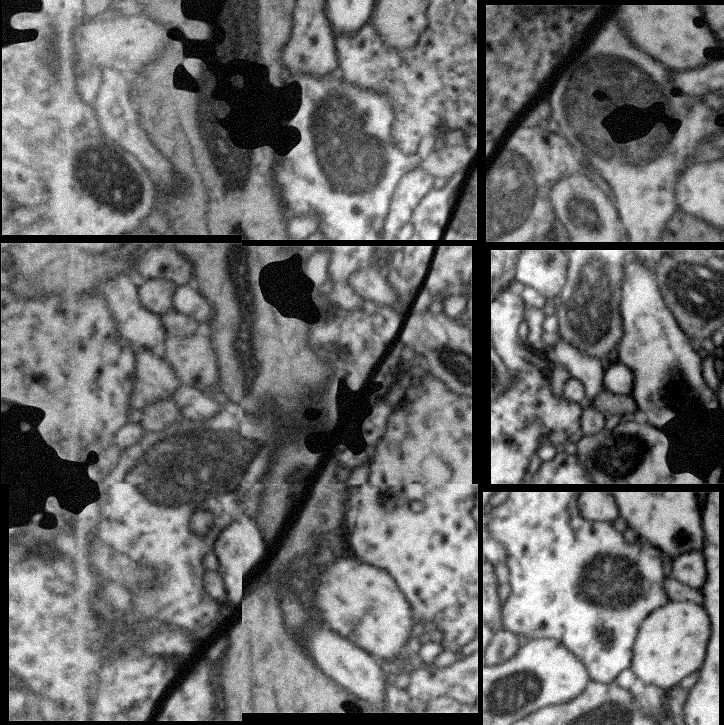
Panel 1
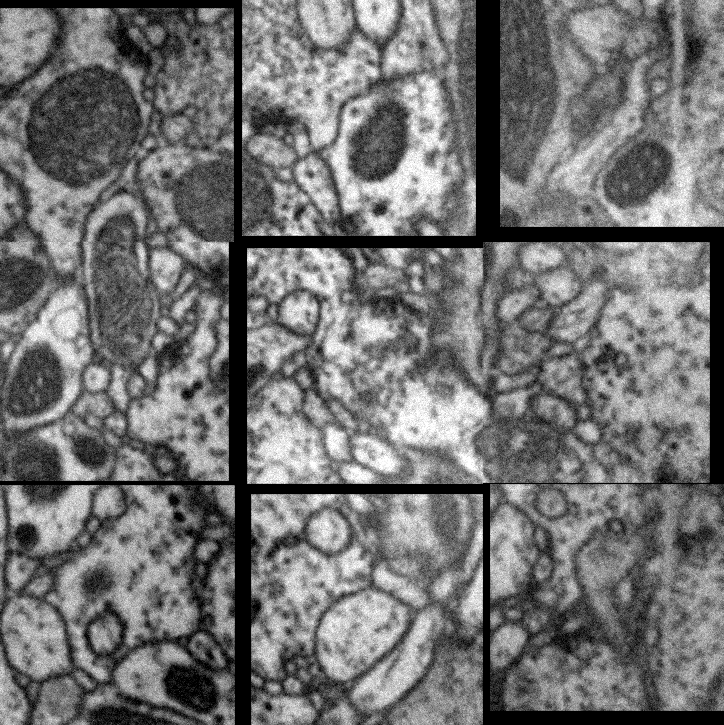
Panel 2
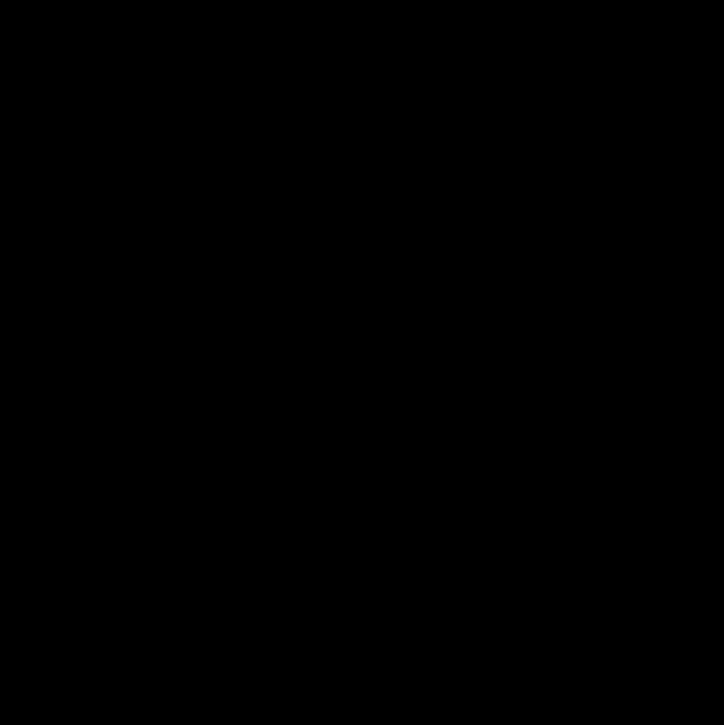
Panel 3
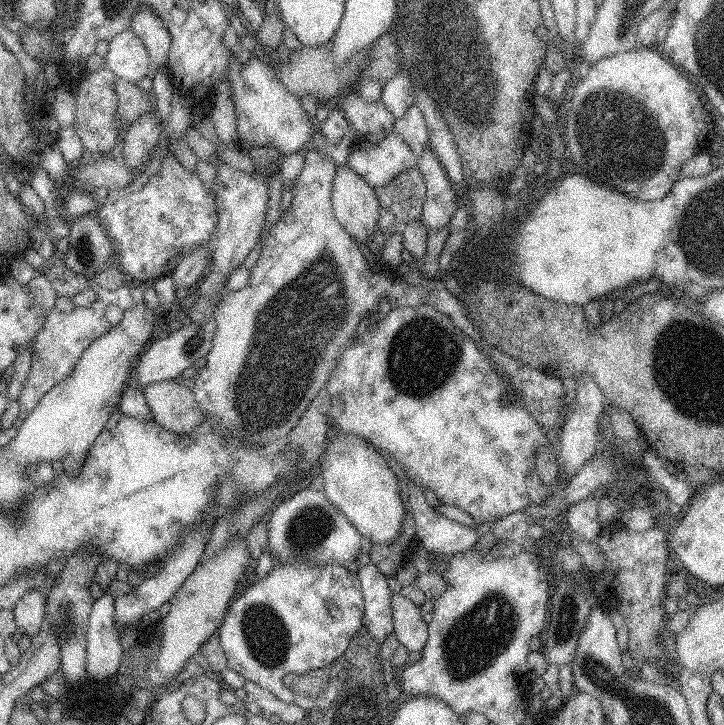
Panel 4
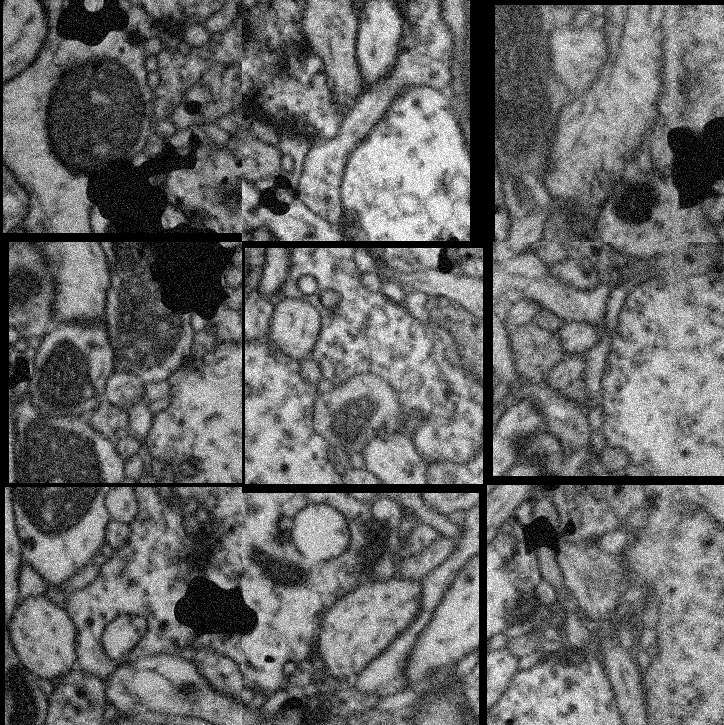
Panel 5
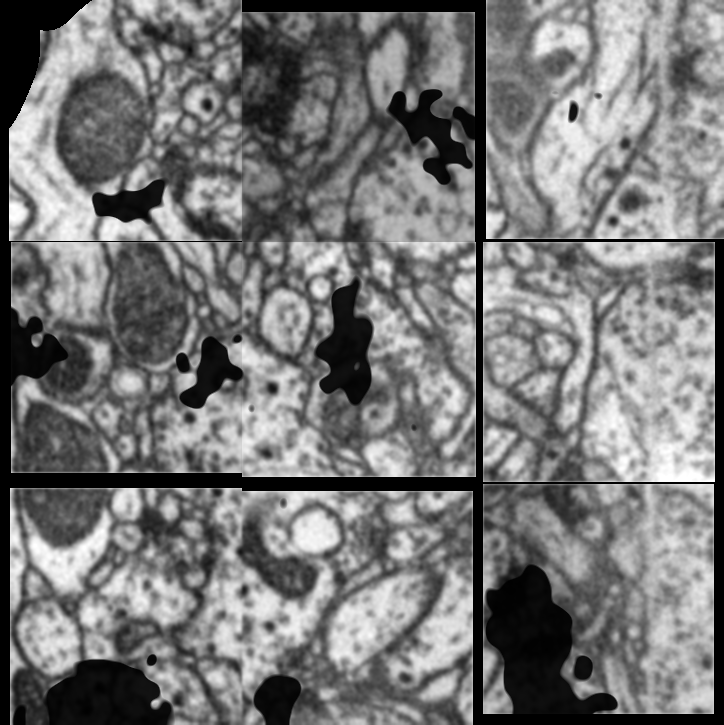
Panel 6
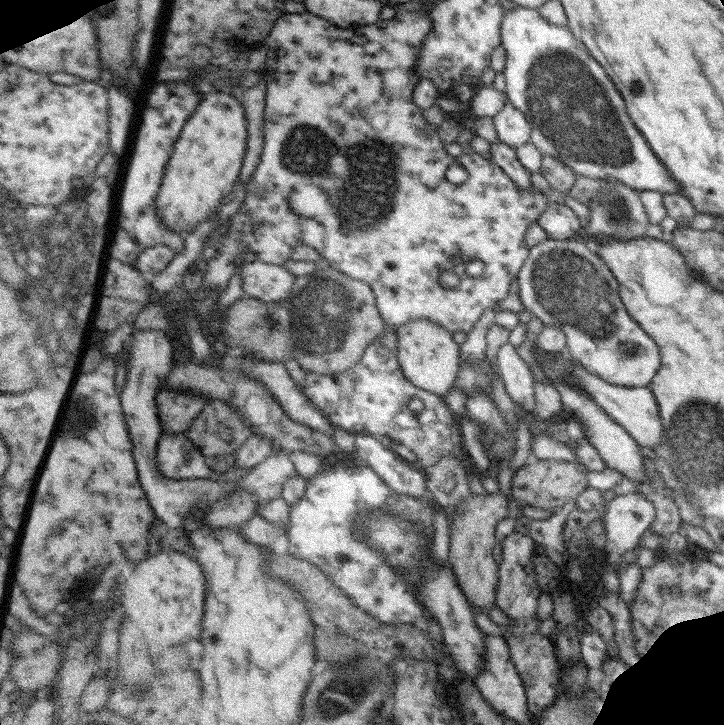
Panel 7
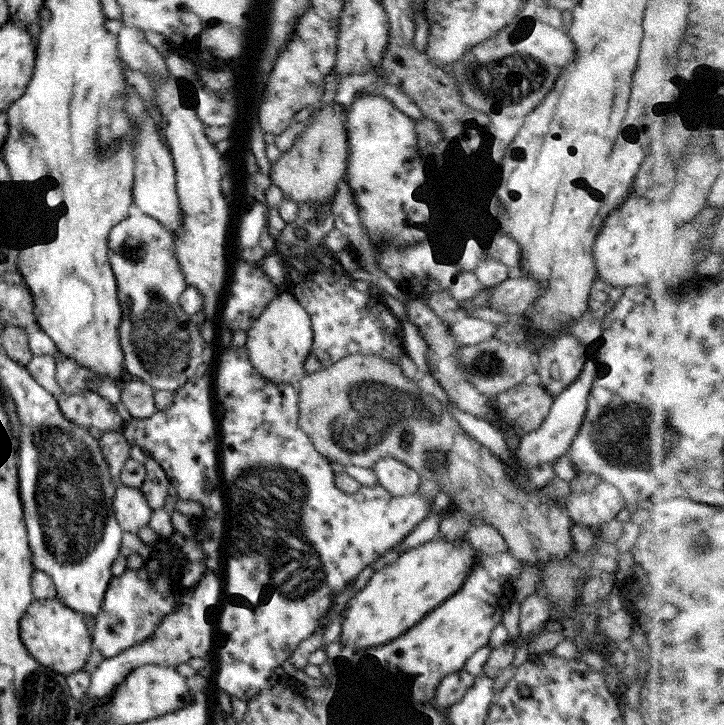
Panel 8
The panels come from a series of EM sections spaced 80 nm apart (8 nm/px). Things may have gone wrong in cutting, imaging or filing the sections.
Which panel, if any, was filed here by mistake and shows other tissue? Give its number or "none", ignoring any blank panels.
4

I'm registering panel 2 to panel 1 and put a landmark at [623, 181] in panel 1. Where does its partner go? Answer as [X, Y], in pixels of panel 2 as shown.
[84, 190]

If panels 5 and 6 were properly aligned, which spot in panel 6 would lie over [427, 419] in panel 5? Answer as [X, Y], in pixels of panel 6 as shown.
[416, 407]

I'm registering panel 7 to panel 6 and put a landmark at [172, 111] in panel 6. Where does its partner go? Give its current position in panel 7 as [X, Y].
[648, 493]

